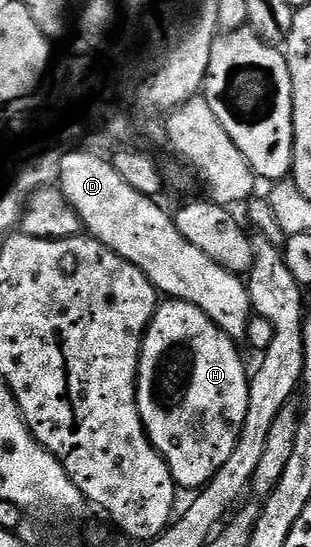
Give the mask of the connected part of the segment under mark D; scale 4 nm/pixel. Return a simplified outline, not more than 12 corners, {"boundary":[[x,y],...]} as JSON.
{"boundary":[[70,154],[85,233],[158,291],[246,338],[247,283],[180,236],[113,161]]}

